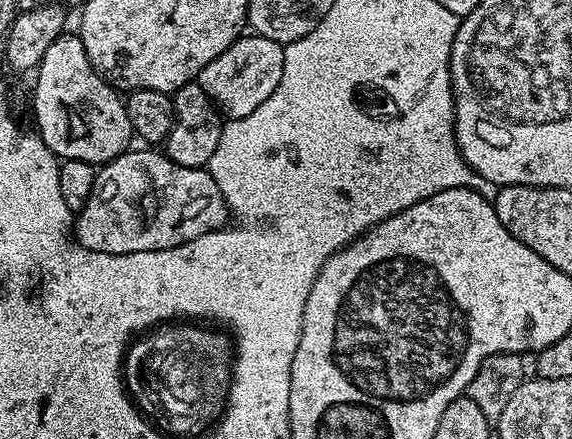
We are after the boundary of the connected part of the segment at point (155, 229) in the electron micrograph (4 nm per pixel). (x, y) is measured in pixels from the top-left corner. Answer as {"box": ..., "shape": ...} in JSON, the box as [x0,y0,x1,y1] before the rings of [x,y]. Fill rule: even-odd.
{"box":[73,148,229,254],"shape":[[[143,148],[147,150],[128,149],[122,154],[118,154],[112,162],[104,162],[96,169],[95,179],[93,180],[93,192],[89,192],[89,200],[85,200],[85,204],[77,211],[79,218],[75,222],[75,230],[73,226],[73,238],[79,245],[86,250],[96,250],[97,252],[109,252],[110,254],[136,254],[137,252],[153,252],[154,250],[164,250],[165,248],[177,248],[181,244],[185,244],[189,240],[197,240],[197,236],[205,236],[214,230],[222,230],[229,222],[229,211],[227,201],[223,198],[221,188],[217,184],[217,180],[213,180],[211,171],[206,168],[194,166],[193,168],[185,168],[181,164],[177,164],[168,158],[166,153],[157,151],[155,148]]]}

